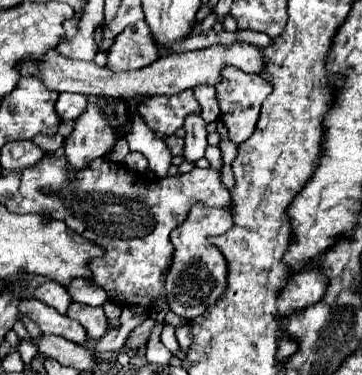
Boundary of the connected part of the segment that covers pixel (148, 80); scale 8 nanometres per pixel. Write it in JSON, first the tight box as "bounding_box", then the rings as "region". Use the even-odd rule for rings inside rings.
{"bounding_box":[17,43,263,99],"region":[[[233,43],[229,47],[213,45],[197,51],[185,51],[185,53],[169,53],[161,55],[155,63],[149,67],[129,71],[129,73],[115,73],[107,67],[99,67],[93,61],[75,61],[69,57],[63,57],[57,49],[49,49],[41,59],[23,59],[17,69],[21,77],[35,77],[39,79],[47,89],[53,91],[73,91],[73,93],[85,93],[85,95],[97,95],[97,97],[119,97],[119,99],[133,99],[133,97],[151,97],[151,95],[177,95],[185,89],[193,89],[195,85],[217,85],[221,83],[221,71],[225,67],[237,67],[243,73],[249,75],[261,75],[263,71],[263,49],[251,45],[251,43]]]}

